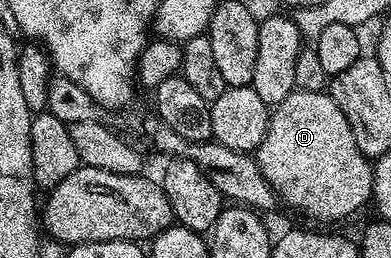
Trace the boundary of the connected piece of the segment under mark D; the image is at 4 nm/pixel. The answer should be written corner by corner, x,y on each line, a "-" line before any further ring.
298,89
291,91
289,97
285,97
285,101
274,104
273,110
270,112
267,120
267,132
263,139
258,140
259,148
253,151
253,158
259,164
259,169
265,177
265,181
275,191
278,198
283,203
287,202
289,206
296,207
303,215
308,215
311,219
347,219
354,211
359,211
363,206
372,202
371,186
373,185
372,164
367,156
361,153
361,149
357,149
357,141
353,141
353,129
349,125
349,121
345,117
345,113
341,113
341,109
333,101
333,97
326,90
321,91
300,91

